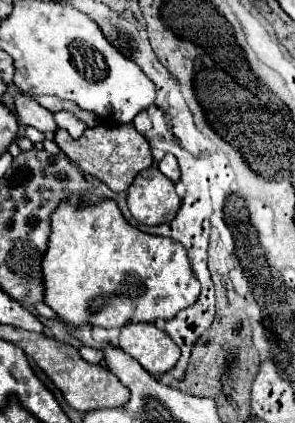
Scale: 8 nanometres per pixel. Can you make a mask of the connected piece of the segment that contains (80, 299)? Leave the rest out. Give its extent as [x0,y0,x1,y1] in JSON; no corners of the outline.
[43,193,199,327]

